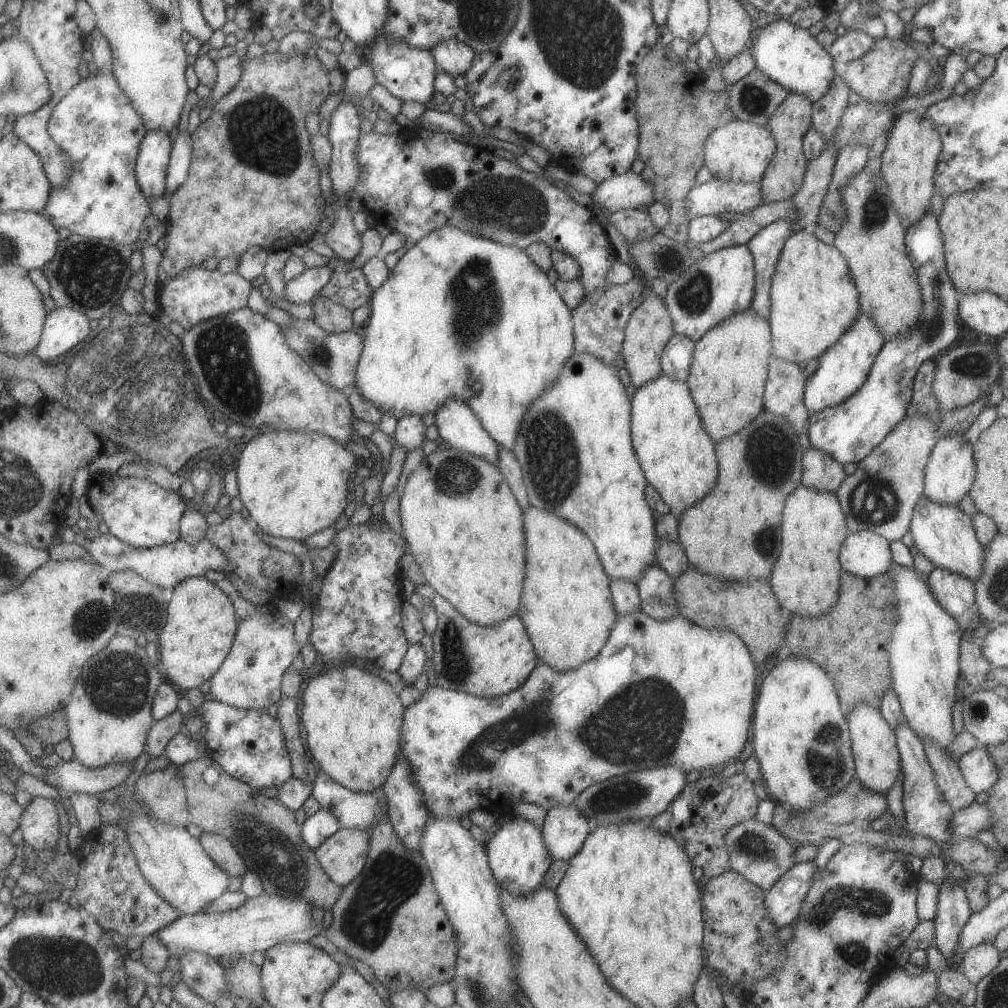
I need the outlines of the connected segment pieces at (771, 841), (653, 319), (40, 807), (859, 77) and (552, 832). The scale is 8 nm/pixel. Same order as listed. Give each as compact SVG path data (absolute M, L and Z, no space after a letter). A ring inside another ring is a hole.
M751 819L734 826L725 837L731 871L767 892L793 865L797 845L786 839L773 825Z
M650 285L650 288L644 292L644 302L634 310L630 322L626 325L622 343L621 363L628 370L636 389L661 375L661 356L664 347L674 335L672 320L670 320L670 313L664 304L664 299L656 296L656 292Z
M34 797L23 810L19 828L24 842L36 851L52 851L57 848L60 836L59 818L54 800Z
M885 38L876 40L869 52L843 65L842 75L850 90L863 99L876 103L892 103L907 96L910 74L921 49L908 39L892 41Z
M573 802L556 804L547 812L541 828L544 843L554 859L567 862L582 849L591 834L593 822L586 819Z

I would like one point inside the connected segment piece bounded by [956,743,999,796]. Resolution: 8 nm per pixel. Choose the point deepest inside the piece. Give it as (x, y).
(980, 773)

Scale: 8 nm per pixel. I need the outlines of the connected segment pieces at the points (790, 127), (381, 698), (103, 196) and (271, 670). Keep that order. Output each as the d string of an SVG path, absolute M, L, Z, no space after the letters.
M790 92L790 94L786 96L786 100L784 100L784 102L776 108L776 112L770 116L766 127L772 132L777 149L762 180L759 182L760 194L762 194L762 198L764 198L764 200L762 200L764 204L794 198L796 192L800 190L809 163L803 151L803 138L804 134L806 134L806 132L810 130L810 126L812 126L813 110L813 102L808 100L806 96Z
M343 664L339 668L312 676L302 696L300 721L304 733L308 735L311 756L318 769L354 793L372 793L379 790L398 762L404 709L403 702L390 682L356 666Z
M96 29L92 32L92 61L98 72L82 78L53 109L47 125L54 143L69 157L71 176L62 187L52 188L43 216L56 228L67 228L70 233L96 239L109 239L117 244L138 246L140 230L151 213L149 202L138 187L135 167L140 146L147 129L129 97L122 91L114 77L114 52L104 36Z
M213 569L205 571L205 578L220 590L226 591L231 599L237 619L237 632L231 652L210 680L210 693L215 701L238 709L268 711L283 698L282 678L301 653L301 648L295 640L294 623L283 616L281 608L254 605L242 598L238 588L224 575L222 571Z

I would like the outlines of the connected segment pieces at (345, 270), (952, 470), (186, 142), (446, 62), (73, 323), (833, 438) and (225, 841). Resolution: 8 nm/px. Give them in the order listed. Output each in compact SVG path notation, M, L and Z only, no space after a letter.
M340 262L333 270L330 281L317 293L347 310L368 305L374 292L360 268L350 268L349 262Z
M951 433L938 440L932 450L925 469L925 494L936 503L959 505L973 486L976 466L973 458L973 446L963 438L963 434Z
M189 131L179 132L174 138L171 158L167 169L166 191L171 195L188 179L192 161L192 138Z
M452 38L434 46L432 56L438 67L457 77L459 74L466 74L472 68L476 53L470 46Z
M56 307L45 316L40 343L34 354L42 361L50 361L69 353L91 336L90 320L84 314L67 307Z
M931 208L922 218L914 222L905 232L905 244L911 259L914 271L917 273L917 282L922 298L921 314L917 326L911 331L888 340L881 352L876 356L864 386L855 392L846 402L826 408L820 412L811 413L809 428L807 429L812 448L822 450L824 454L832 456L840 464L858 464L868 454L879 446L886 436L907 416L908 408L913 398L913 383L920 366L929 359L935 360L938 354L945 353L950 345L958 338L958 316L960 292L954 287L949 276L942 234L939 228L939 218Z
M204 831L198 840L208 857L231 877L243 876L247 872L242 856L228 838Z

